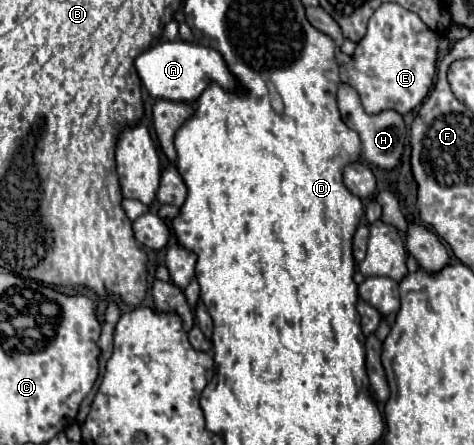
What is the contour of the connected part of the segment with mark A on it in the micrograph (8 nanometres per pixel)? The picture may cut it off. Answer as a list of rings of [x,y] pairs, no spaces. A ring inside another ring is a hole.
[[[181,39],[152,45],[148,51],[144,51],[136,57],[134,65],[136,65],[136,71],[140,75],[142,85],[156,99],[196,101],[198,95],[210,85],[210,81],[220,83],[224,89],[236,87],[236,79],[228,71],[226,63],[218,51],[196,45],[196,43],[186,43]]]

